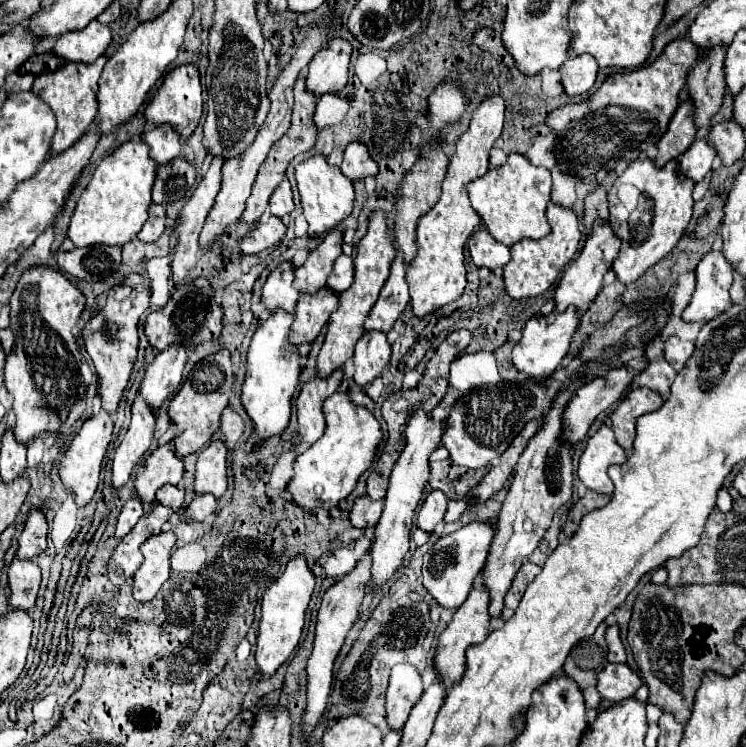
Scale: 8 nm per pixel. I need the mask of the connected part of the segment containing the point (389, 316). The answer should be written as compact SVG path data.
M397 251L397 257L391 263L391 275L385 281L377 303L373 305L365 329L377 329L387 333L393 323L401 317L409 303L409 291L407 291L407 281L405 281L405 263L403 263L403 253Z

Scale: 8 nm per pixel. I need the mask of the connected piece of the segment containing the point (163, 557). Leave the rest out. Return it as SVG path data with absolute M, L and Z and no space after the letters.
M163 531L159 535L151 535L141 545L145 561L133 575L133 597L137 601L151 601L169 579L169 555L175 539L173 531Z

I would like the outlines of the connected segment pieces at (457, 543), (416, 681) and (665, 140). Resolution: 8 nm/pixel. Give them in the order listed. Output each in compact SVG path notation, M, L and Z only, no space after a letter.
M473 521L459 531L441 537L425 555L423 555L423 587L433 595L433 599L443 607L457 611L461 603L465 603L475 577L485 565L489 543L493 539L493 529L487 523Z
M409 663L395 665L387 687L387 721L391 729L403 729L421 693L423 693L423 681L417 667Z
M687 97L685 101L681 101L679 109L669 121L667 133L659 141L659 155L655 157L657 165L665 165L667 161L679 157L695 141L697 127L693 113L695 113L695 103L691 103L691 99Z

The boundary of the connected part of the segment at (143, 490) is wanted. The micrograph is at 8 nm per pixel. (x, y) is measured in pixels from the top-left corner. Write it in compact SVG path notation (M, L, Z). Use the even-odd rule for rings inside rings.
M173 441L157 447L141 465L135 477L135 489L143 503L155 499L157 489L165 483L179 483L183 477L183 459L175 455Z

